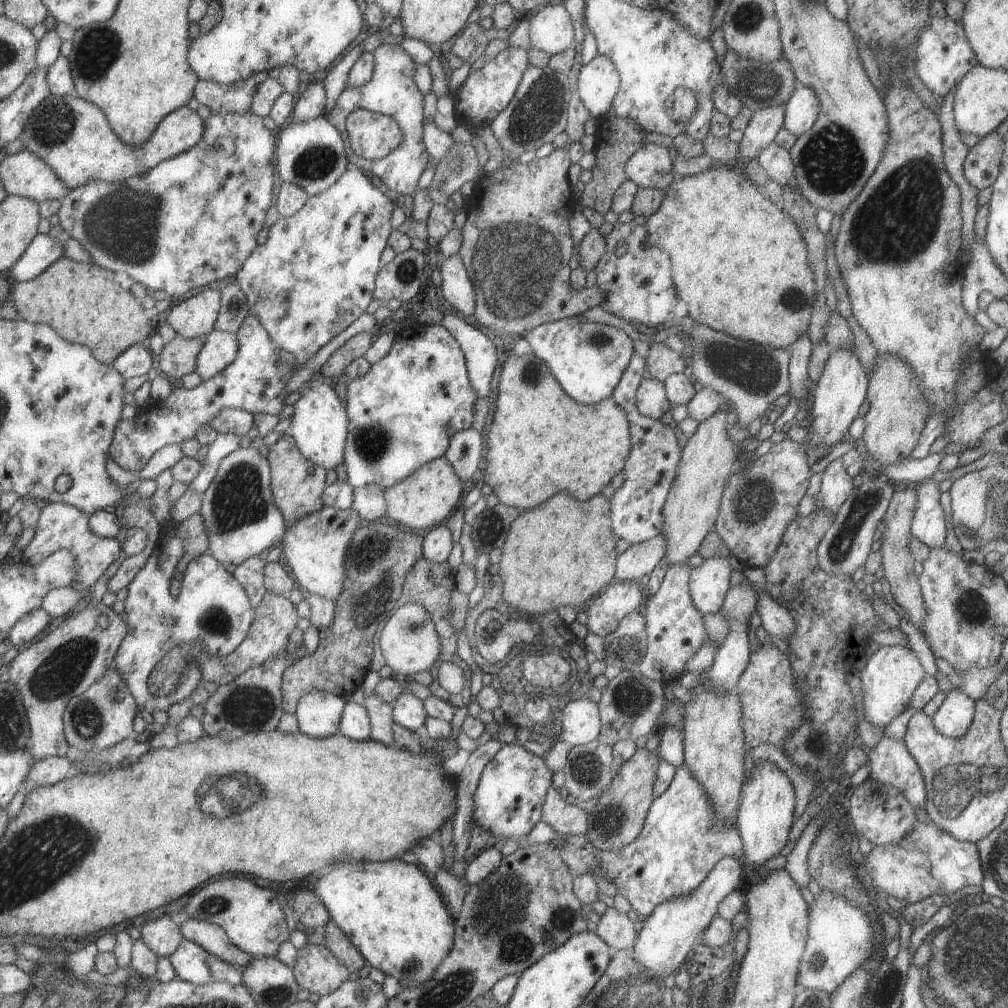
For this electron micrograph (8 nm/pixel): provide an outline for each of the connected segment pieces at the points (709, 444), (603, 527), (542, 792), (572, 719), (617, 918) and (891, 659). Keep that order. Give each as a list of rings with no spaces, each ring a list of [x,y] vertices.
[[[726,406],[708,420],[700,422],[682,450],[678,472],[664,506],[662,535],[668,540],[665,557],[669,566],[689,562],[689,558],[698,553],[706,535],[715,528],[726,480],[737,471],[739,453],[726,429],[729,413],[729,407]]]
[[[601,492],[586,502],[570,494],[558,494],[538,510],[518,517],[500,562],[499,577],[506,584],[506,602],[518,608],[518,613],[532,618],[562,606],[578,610],[614,580],[618,558],[614,533],[610,502]]]
[[[505,744],[504,750],[488,764],[476,792],[476,822],[490,835],[521,840],[543,821],[554,770],[546,760],[520,744]]]
[[[588,698],[567,701],[563,709],[562,739],[572,745],[587,745],[602,732],[599,704]]]
[[[608,908],[601,916],[595,933],[611,946],[613,951],[633,948],[637,941],[639,925],[626,913]]]
[[[903,646],[880,647],[867,660],[866,666],[860,673],[865,720],[873,726],[884,727],[884,730],[896,716],[900,716],[906,708],[910,707],[910,699],[914,691],[926,676],[926,670],[922,668],[918,656],[912,649]]]

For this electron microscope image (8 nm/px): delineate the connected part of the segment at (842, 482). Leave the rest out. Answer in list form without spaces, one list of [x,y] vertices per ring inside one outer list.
[[[842,458],[831,462],[823,472],[820,491],[822,495],[821,508],[837,511],[854,488],[852,479],[852,476],[844,468]]]

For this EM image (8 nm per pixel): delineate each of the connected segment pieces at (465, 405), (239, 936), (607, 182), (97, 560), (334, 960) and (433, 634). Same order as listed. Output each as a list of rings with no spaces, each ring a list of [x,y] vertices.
[[[416,324],[398,333],[392,352],[366,376],[349,383],[347,408],[351,432],[347,442],[347,474],[356,489],[371,484],[386,490],[416,474],[428,462],[447,456],[456,432],[468,430],[476,422],[478,394],[472,382],[467,354],[459,338],[442,324]]]
[[[226,878],[202,888],[190,897],[185,914],[198,920],[219,924],[228,931],[236,946],[252,955],[278,957],[282,945],[290,941],[292,934],[288,916],[278,895],[274,890],[262,888],[246,878]]]
[[[612,110],[598,118],[598,132],[595,135],[596,164],[592,168],[593,177],[585,185],[583,197],[580,199],[580,207],[588,207],[605,215],[611,209],[616,188],[626,180],[625,166],[628,159],[644,146],[643,138],[648,134],[644,128],[638,126],[638,122],[632,122],[630,118],[618,118]]]
[[[51,502],[43,508],[42,518],[36,527],[36,534],[25,549],[25,562],[30,566],[40,566],[46,558],[62,549],[72,550],[80,564],[80,578],[74,582],[78,590],[88,590],[108,572],[108,568],[122,558],[124,545],[118,538],[102,538],[98,536],[91,525],[91,514],[80,510],[74,504],[66,502]]]
[[[309,941],[298,949],[298,966],[294,966],[296,980],[303,988],[322,997],[336,992],[356,974],[326,945]]]
[[[410,603],[400,607],[381,634],[381,646],[387,664],[394,673],[406,676],[408,680],[420,672],[432,671],[443,653],[443,638],[440,636],[435,618],[428,607]]]

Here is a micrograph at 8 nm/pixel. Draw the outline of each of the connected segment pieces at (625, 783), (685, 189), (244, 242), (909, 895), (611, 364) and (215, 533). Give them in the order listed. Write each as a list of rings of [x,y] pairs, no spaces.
[[[640,748],[639,752],[618,768],[614,780],[603,790],[592,813],[588,814],[587,836],[594,847],[606,851],[622,850],[635,841],[643,830],[647,812],[654,802],[653,788],[657,779],[660,756]]]
[[[785,104],[780,106],[771,106],[770,108],[763,108],[757,110],[752,118],[749,120],[748,125],[743,131],[743,138],[738,143],[738,154],[740,154],[740,168],[732,168],[726,166],[724,162],[718,162],[716,166],[710,166],[710,170],[702,172],[702,174],[695,174],[692,176],[682,176],[675,179],[670,186],[665,189],[666,196],[660,204],[660,208],[647,218],[647,228],[649,232],[649,241],[652,246],[658,246],[665,250],[672,261],[672,278],[675,281],[675,287],[680,299],[686,302],[687,314],[702,326],[708,326],[712,330],[725,332],[734,338],[748,342],[756,342],[756,344],[768,344],[772,348],[786,348],[790,349],[790,344],[796,342],[802,334],[808,332],[810,320],[812,316],[812,308],[814,308],[814,298],[816,298],[816,283],[814,282],[814,274],[808,266],[808,247],[802,238],[802,234],[794,220],[788,216],[783,210],[777,208],[771,199],[766,198],[760,193],[761,189],[756,185],[748,176],[746,172],[742,172],[742,166],[748,164],[750,160],[757,158],[758,154],[766,148],[772,141],[775,140],[778,130],[783,127],[785,119]]]
[[[253,110],[246,114],[220,114],[213,113],[207,119],[207,133],[205,138],[198,146],[192,148],[180,156],[171,158],[162,162],[160,166],[148,172],[148,174],[140,174],[124,180],[122,182],[108,182],[103,180],[95,180],[80,188],[72,189],[72,192],[63,200],[63,206],[60,208],[59,216],[61,225],[64,227],[67,236],[72,236],[76,240],[80,240],[88,249],[88,252],[94,256],[94,260],[100,266],[109,268],[116,272],[125,272],[137,282],[145,285],[152,290],[165,290],[170,296],[177,297],[194,290],[195,292],[208,288],[212,282],[221,281],[226,284],[232,277],[244,268],[247,260],[250,260],[252,254],[259,248],[258,236],[266,226],[266,218],[268,218],[268,210],[274,204],[274,186],[276,186],[276,164],[279,162],[278,136],[264,124],[264,117],[256,114]]]
[[[917,820],[914,830],[910,834],[904,834],[904,838],[896,842],[896,846],[873,845],[872,850],[863,859],[861,870],[866,882],[871,884],[870,887],[874,886],[880,889],[884,896],[894,896],[906,904],[917,903],[933,893],[947,897],[965,886],[980,886],[984,880],[980,852],[976,848],[976,843],[958,840],[952,834],[940,830],[934,822],[924,823]]]
[[[580,315],[543,324],[525,336],[532,351],[548,362],[572,398],[584,404],[598,403],[612,396],[634,356],[633,340],[624,330],[600,322],[580,320]]]
[[[239,448],[236,452],[226,456],[220,464],[220,470],[214,484],[208,488],[204,497],[202,514],[208,522],[211,531],[212,554],[227,567],[236,566],[246,562],[249,558],[265,555],[271,548],[281,546],[288,531],[287,518],[276,500],[273,488],[273,468],[269,456],[260,454],[258,448]]]

